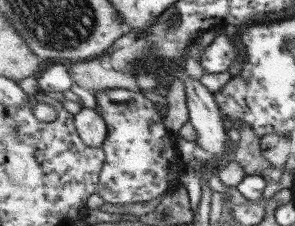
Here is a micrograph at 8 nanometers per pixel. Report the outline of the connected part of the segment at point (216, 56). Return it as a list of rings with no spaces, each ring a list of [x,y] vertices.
[[[219,34],[208,50],[205,50],[205,54],[201,56],[200,65],[205,72],[219,74],[219,72],[227,72],[235,64],[237,56],[239,52],[231,36]]]

